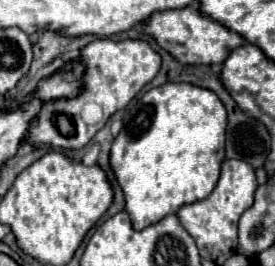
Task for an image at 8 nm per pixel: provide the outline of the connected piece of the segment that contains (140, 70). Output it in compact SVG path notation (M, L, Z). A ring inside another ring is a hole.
M96 39L88 43L80 55L80 63L84 65L82 73L82 91L76 97L68 99L56 99L56 101L44 101L40 107L40 113L30 121L28 129L38 129L38 147L40 149L52 149L52 147L62 147L62 149L82 149L102 127L104 123L120 109L124 109L136 95L138 91L150 83L158 69L160 69L160 55L152 51L152 47L142 41L142 39L126 39L126 41L112 41L112 39ZM96 103L104 109L104 119L98 124L87 124L82 118L82 111L85 105ZM56 111L66 111L72 115L74 125L76 125L76 135L74 137L62 137L52 121Z

